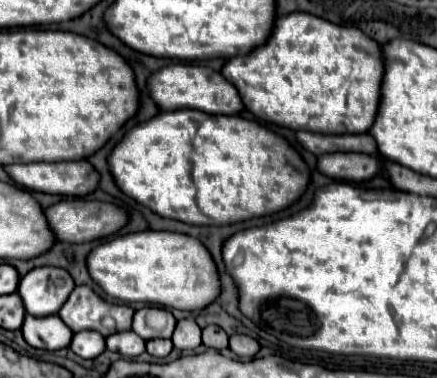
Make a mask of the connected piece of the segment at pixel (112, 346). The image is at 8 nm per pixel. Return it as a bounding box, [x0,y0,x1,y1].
[106,330,146,358]

